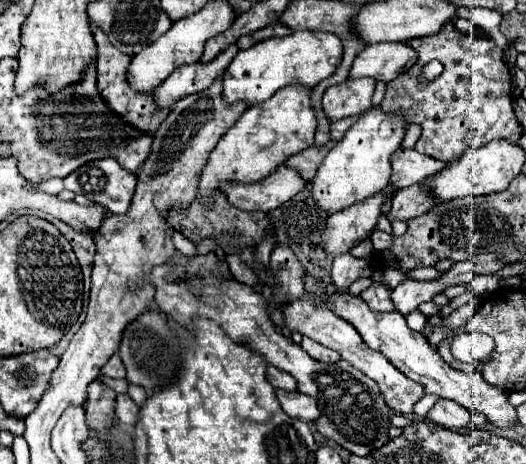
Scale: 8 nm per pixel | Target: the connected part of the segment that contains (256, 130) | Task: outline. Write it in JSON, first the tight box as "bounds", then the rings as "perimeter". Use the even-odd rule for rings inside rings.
{"bounds":[197,85,317,199],"perimeter":[[[289,85],[279,89],[269,101],[245,109],[245,113],[213,149],[209,163],[201,173],[197,195],[209,199],[209,193],[213,189],[219,189],[221,181],[259,181],[273,169],[277,169],[285,161],[285,157],[311,147],[317,129],[311,93],[313,89],[305,89],[305,85]]]}

